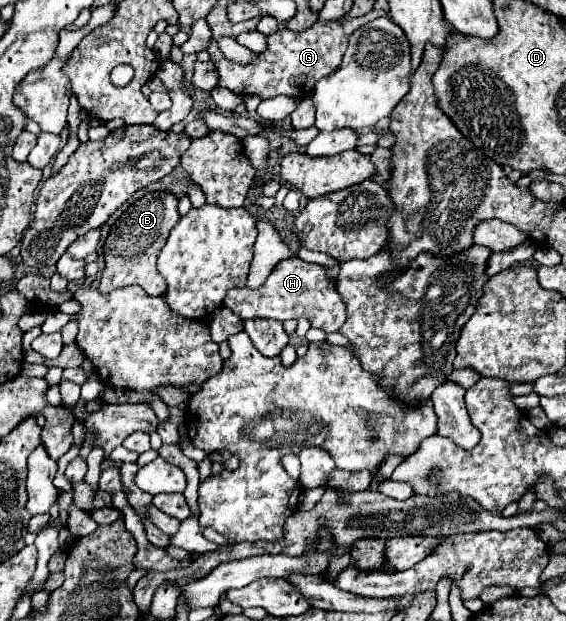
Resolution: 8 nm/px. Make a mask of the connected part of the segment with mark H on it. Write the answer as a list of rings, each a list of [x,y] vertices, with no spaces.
[[[287,258],[273,266],[265,284],[259,288],[235,286],[227,290],[223,306],[237,314],[241,320],[289,320],[307,318],[313,328],[323,328],[325,332],[335,332],[345,322],[345,302],[337,290],[337,278],[329,278],[329,268],[319,264],[309,264],[301,258]]]

